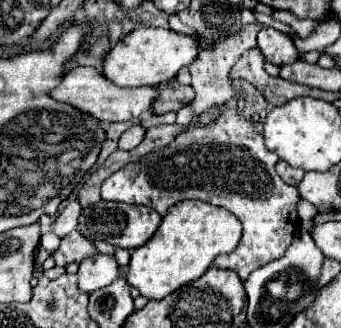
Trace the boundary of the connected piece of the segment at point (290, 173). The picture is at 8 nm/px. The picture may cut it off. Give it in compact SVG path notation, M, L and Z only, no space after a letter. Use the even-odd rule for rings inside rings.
M277 161L275 169L277 169L279 177L281 177L287 185L299 185L299 181L301 181L301 179L303 179L303 175L305 175L305 171L303 171L303 169L295 169L295 167L287 165L285 161Z

